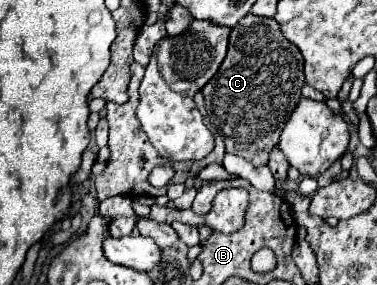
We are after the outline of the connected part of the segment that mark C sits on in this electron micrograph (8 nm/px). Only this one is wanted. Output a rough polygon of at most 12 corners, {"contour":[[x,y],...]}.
{"contour":[[244,17],[202,93],[226,151],[260,167],[302,99],[304,59]]}

